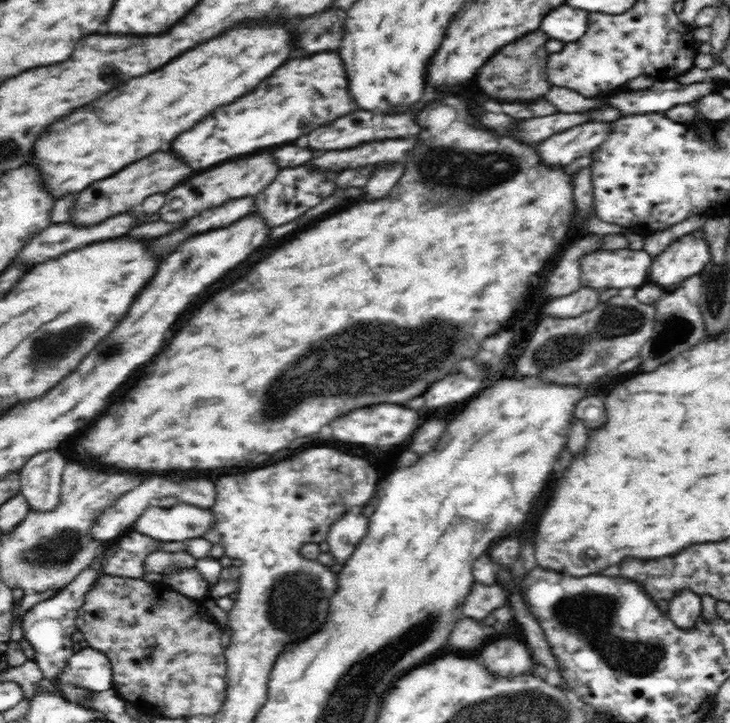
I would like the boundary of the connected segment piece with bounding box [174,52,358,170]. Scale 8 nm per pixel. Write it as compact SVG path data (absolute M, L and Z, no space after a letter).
M320 52L310 58L290 60L272 76L272 80L264 80L260 88L232 104L216 108L208 120L202 120L196 128L184 132L174 144L188 160L196 160L196 168L202 170L212 162L224 162L262 148L292 142L302 134L310 134L314 128L332 122L330 118L340 118L354 110L358 110L358 106L348 92L348 78L338 52Z

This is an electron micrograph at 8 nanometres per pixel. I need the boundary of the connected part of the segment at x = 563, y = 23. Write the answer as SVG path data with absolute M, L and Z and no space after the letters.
M558 6L550 14L544 16L540 30L550 36L550 39L560 40L564 44L578 40L584 34L586 28L586 14L588 12L576 12L574 8Z

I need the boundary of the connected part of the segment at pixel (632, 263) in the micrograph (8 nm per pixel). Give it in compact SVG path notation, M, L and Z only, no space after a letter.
M620 249L582 256L581 286L594 290L638 289L649 283L652 258L644 250Z

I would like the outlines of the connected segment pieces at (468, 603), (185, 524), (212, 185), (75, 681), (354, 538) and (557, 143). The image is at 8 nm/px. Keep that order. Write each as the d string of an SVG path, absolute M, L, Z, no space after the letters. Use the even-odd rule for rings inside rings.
M475 583L463 604L463 616L482 621L496 608L507 604L508 591L500 584L484 585Z
M154 503L130 526L130 530L161 541L178 542L203 537L210 526L210 509L204 510L186 503L160 508Z
M258 154L258 156L250 156L246 160L240 160L238 164L222 164L222 166L216 166L204 174L198 174L194 178L190 178L186 184L182 186L176 186L172 188L168 194L166 194L166 206L162 206L158 210L158 220L162 222L184 222L188 218L194 218L196 214L212 206L222 206L228 202L228 198L242 198L244 196L254 196L258 192L262 192L264 186L268 186L278 174L278 166L274 162L274 158L270 154ZM174 198L182 198L184 200L184 208L182 210L170 210L170 200Z
M89 646L75 652L57 678L61 684L93 692L113 689L113 672L107 656Z
M349 511L342 518L338 518L330 532L328 532L328 552L338 560L346 562L350 554L356 550L356 544L360 542L360 536L364 536L364 528L368 528L368 518Z
M586 122L556 134L554 138L544 140L544 156L548 156L548 160L564 160L564 164L570 164L580 156L590 155L608 138L612 132L610 126L612 123L608 122Z

